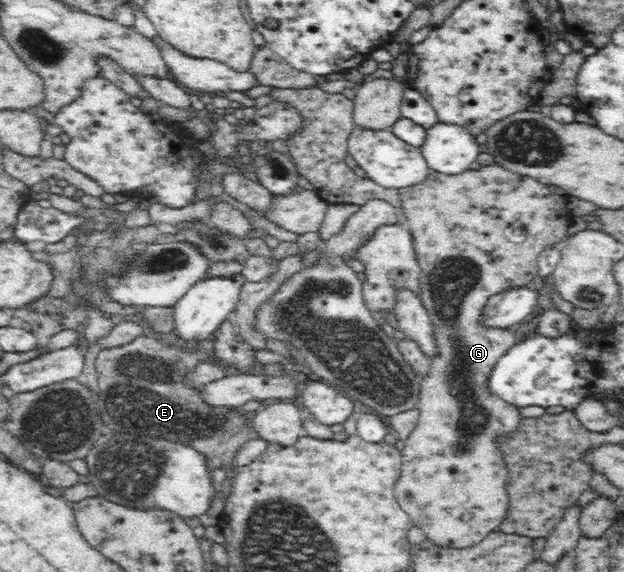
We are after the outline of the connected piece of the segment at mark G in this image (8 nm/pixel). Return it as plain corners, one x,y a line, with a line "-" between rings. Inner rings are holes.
498,164
488,167
481,167
478,171
467,170
457,175
445,175
438,171
431,170
424,182
413,184
399,190
403,205
401,212
407,217
407,228
413,233
416,240
416,252
419,255
420,266
422,267
419,293
421,301
425,301
425,306
429,312
434,333
434,355
430,356
430,367
427,375
422,375
420,383
420,404
418,405
420,422
405,440
404,450
401,450
402,464
400,474
393,486
393,491
397,495
397,501
405,509
405,513
413,519
417,528
423,530
433,546
439,548
451,548
458,550
468,550
470,547
479,546
489,534
499,532
499,527
509,515
509,493
507,492
507,481
509,481
509,468
507,455
503,445
507,439
513,438
521,425
523,417
519,406
515,403
505,401
501,396
492,391
491,376
496,373
497,365
504,355
519,343
519,333
505,327
493,327
487,324
484,319
484,307
488,299
495,294
528,285
532,279
537,279
538,275
538,253
543,247
559,244
563,245
566,239
567,225
569,225
569,211
565,211
565,191
561,187
545,187
543,183
520,173
509,171

